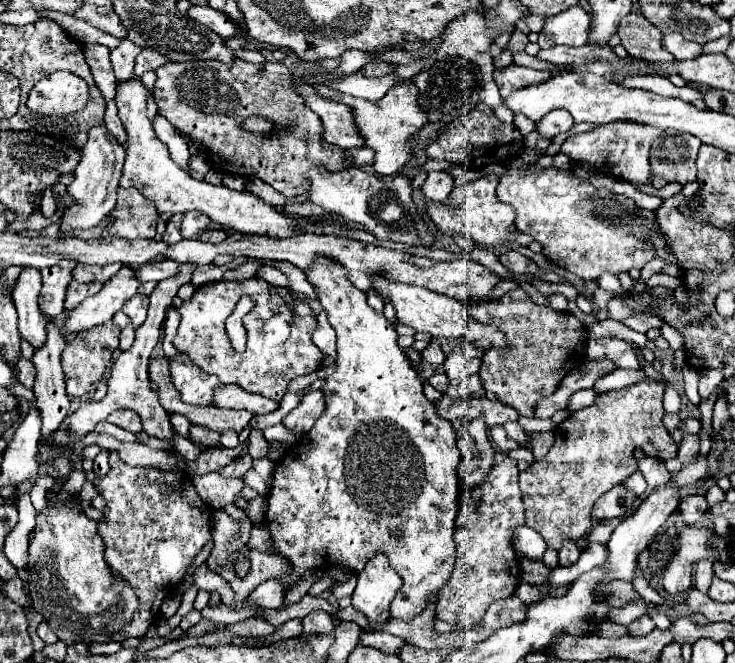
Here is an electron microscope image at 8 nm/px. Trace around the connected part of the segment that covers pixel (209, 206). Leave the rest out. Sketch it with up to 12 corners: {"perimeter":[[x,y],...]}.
{"perimeter":[[138,76],[116,88],[128,132],[120,188],[158,214],[202,210],[242,234],[290,238],[350,226],[278,212],[192,178],[158,140]]}

